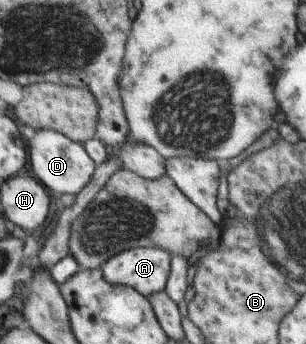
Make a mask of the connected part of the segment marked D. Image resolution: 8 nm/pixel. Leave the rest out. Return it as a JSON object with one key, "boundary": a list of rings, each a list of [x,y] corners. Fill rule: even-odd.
{"boundary":[[[52,129],[29,132],[28,152],[30,166],[36,178],[44,184],[50,194],[58,197],[64,193],[78,194],[92,178],[97,164],[88,156],[80,143],[70,140],[65,134]]]}

